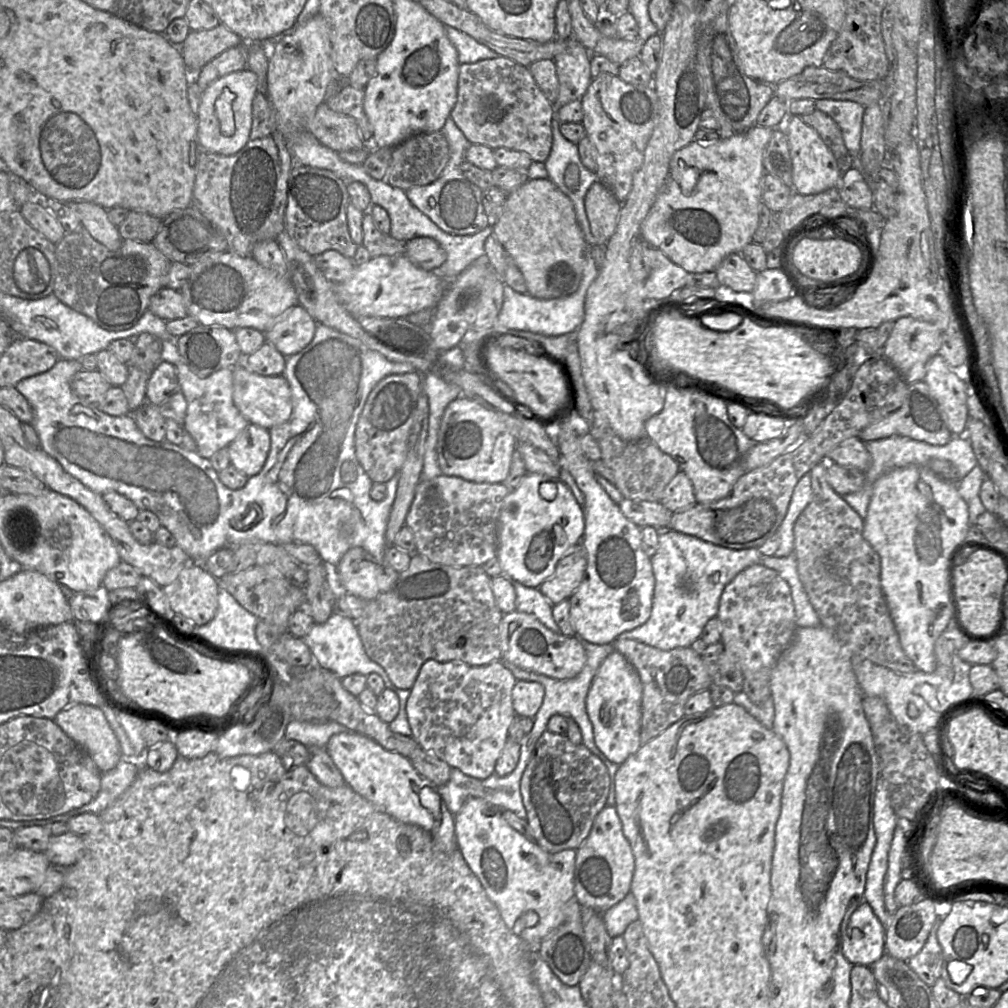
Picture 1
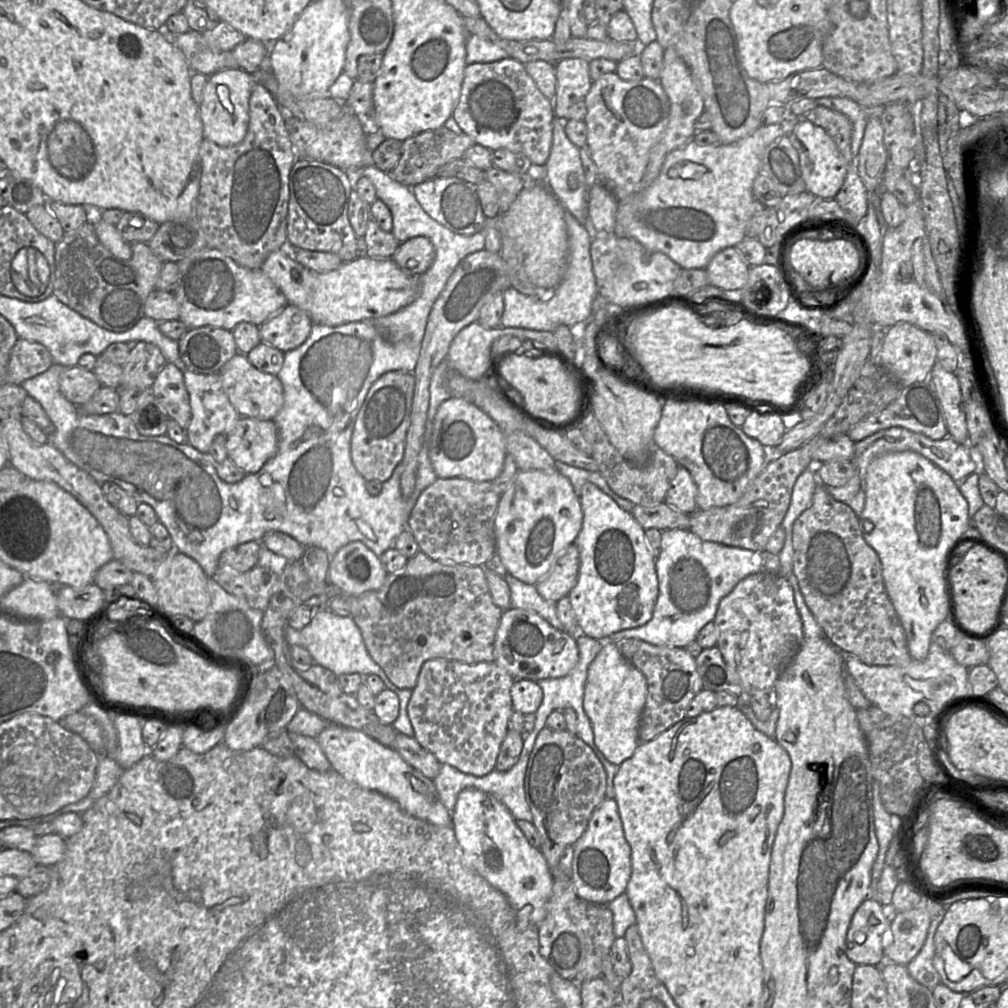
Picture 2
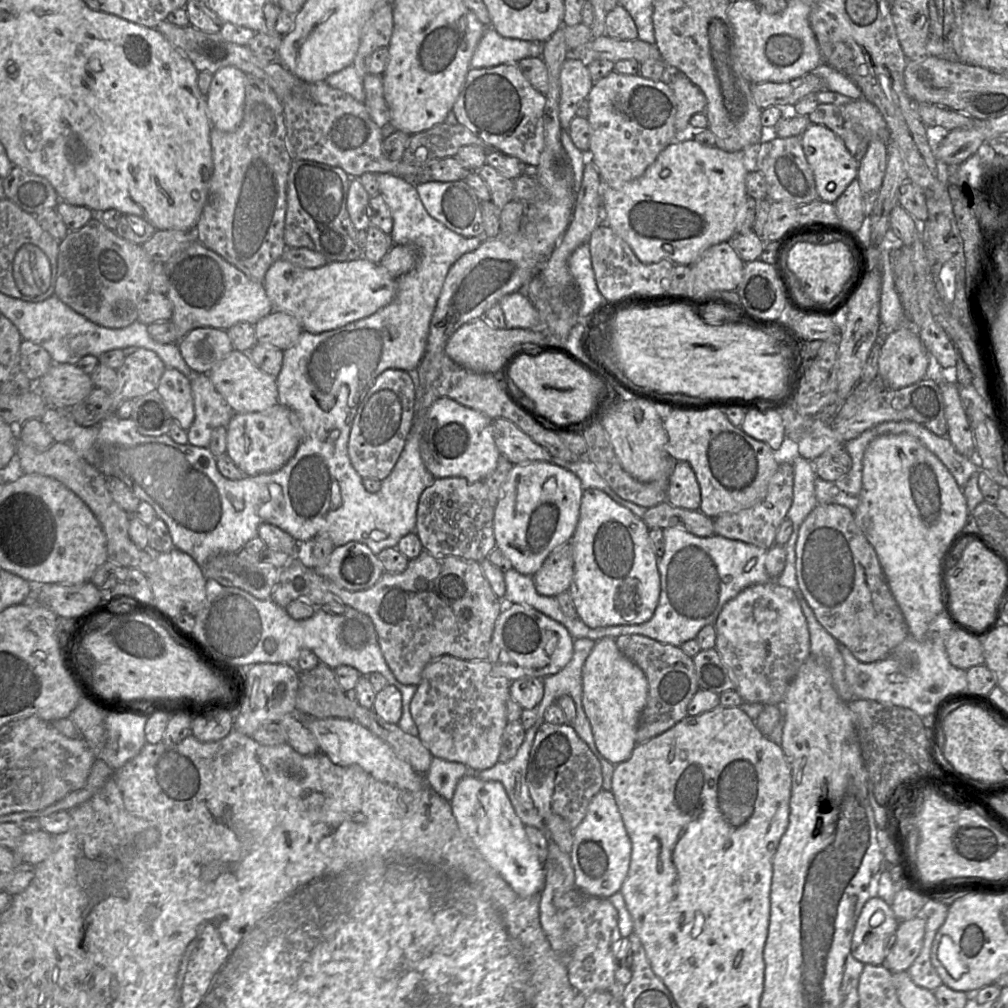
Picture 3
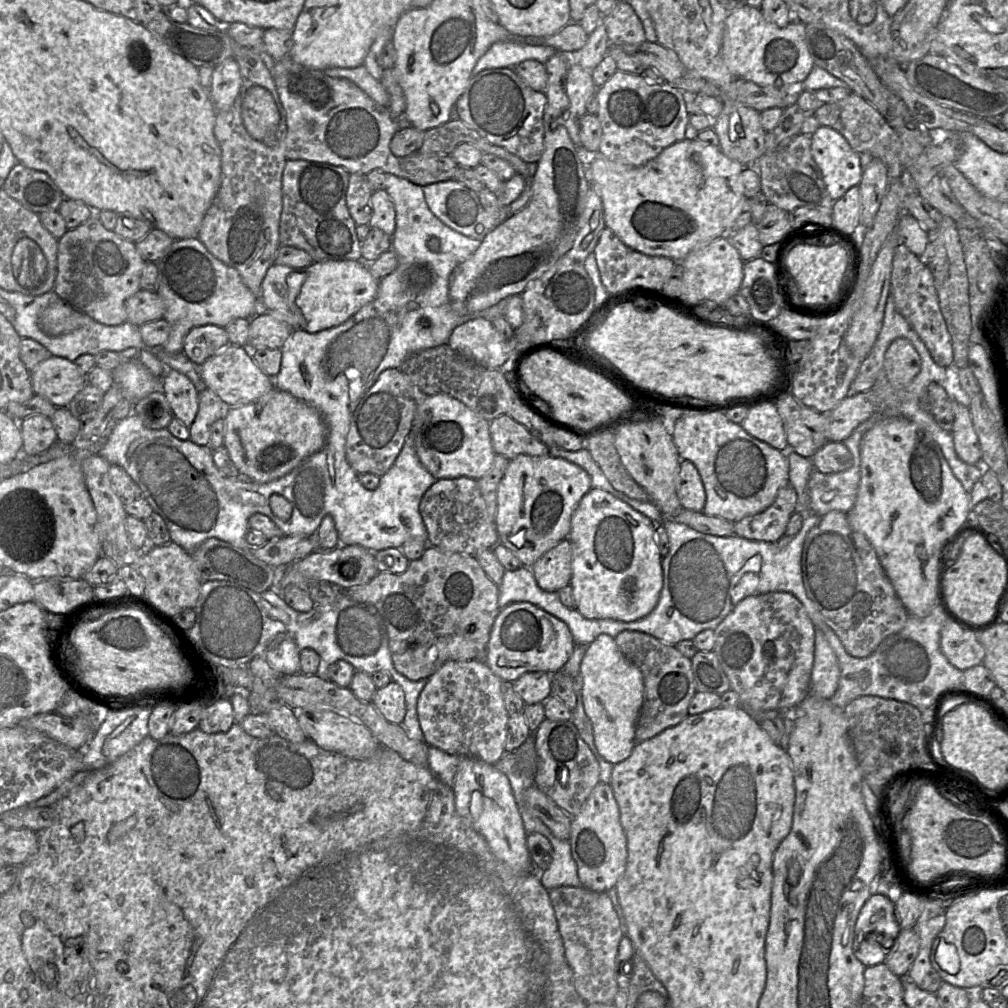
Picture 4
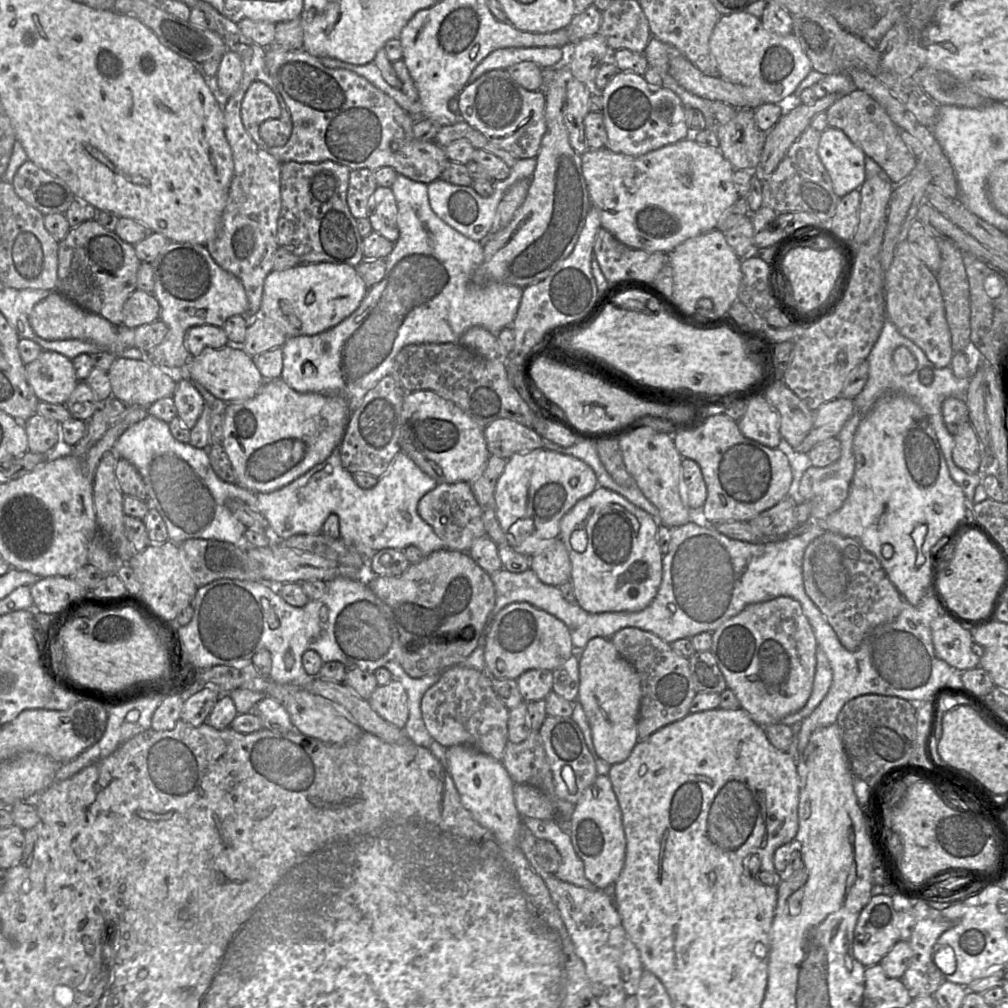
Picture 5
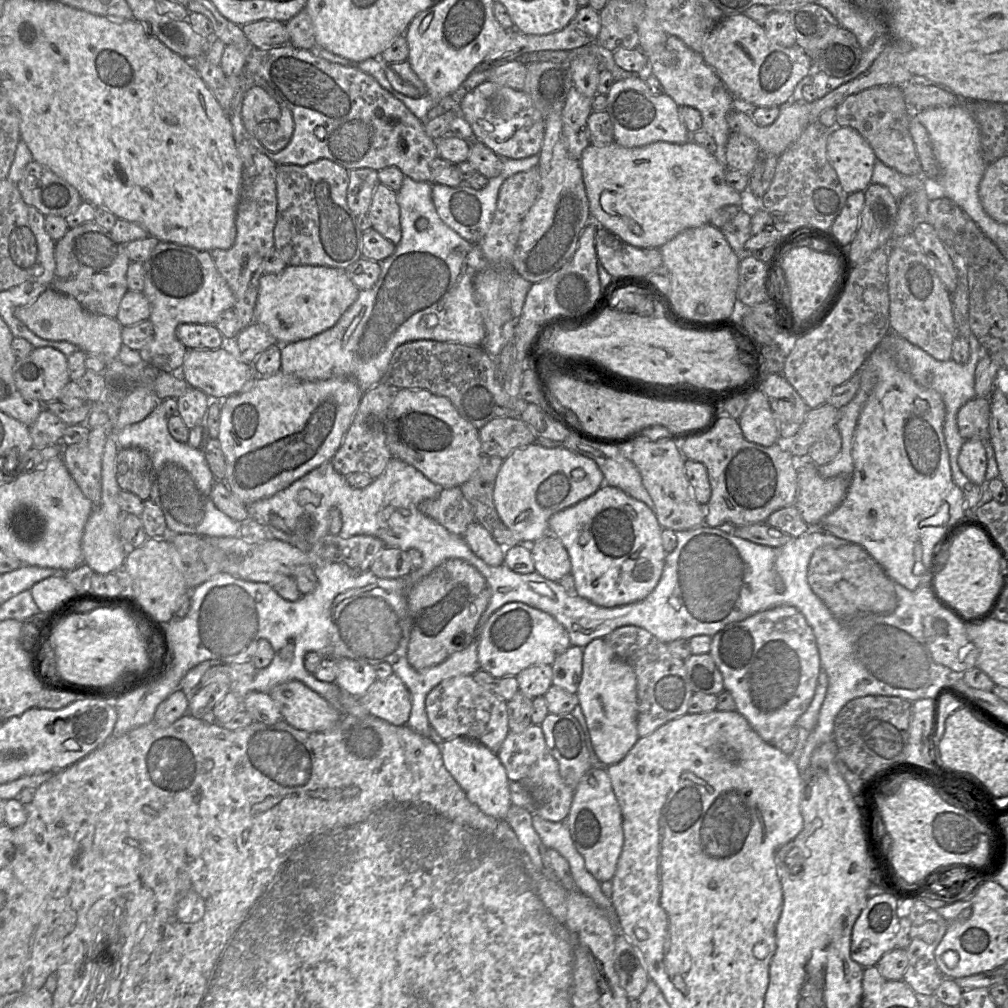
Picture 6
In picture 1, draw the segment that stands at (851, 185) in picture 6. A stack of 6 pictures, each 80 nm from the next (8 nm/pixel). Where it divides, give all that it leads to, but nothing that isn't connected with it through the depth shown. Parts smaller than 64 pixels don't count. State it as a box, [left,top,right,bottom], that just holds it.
[783,115,843,195]

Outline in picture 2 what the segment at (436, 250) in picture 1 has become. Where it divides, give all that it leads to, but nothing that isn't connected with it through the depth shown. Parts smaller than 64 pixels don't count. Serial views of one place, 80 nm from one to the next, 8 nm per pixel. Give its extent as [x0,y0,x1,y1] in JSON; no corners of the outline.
[391,236,435,275]

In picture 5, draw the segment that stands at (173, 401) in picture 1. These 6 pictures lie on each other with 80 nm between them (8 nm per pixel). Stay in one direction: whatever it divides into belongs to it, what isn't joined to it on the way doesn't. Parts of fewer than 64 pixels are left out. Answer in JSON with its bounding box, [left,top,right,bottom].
[172,378,205,430]

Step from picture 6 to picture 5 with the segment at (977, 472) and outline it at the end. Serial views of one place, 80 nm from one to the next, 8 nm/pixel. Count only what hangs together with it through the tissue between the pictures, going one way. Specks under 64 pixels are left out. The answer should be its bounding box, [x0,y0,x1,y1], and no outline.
[954,422,981,473]

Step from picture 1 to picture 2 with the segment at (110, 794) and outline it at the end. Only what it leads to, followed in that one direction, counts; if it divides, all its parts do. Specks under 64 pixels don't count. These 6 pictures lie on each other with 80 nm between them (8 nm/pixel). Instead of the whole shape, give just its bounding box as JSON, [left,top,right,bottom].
[55,755,124,814]

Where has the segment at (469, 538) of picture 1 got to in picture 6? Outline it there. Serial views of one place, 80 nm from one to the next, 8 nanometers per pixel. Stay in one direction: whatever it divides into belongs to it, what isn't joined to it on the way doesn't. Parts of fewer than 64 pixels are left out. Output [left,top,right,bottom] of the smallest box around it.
[418,486,476,536]

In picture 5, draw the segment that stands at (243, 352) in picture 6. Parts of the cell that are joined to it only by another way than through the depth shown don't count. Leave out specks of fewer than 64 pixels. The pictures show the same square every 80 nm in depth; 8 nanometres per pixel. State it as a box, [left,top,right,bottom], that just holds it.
[242,316,288,358]

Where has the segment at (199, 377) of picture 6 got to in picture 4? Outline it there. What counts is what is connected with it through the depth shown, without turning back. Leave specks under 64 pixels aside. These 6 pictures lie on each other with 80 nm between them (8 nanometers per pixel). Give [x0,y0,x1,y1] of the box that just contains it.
[199,344,275,407]

